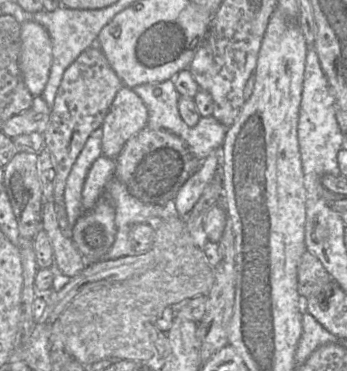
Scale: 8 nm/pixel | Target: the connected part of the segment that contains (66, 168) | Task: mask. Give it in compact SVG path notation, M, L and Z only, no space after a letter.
M98 46L85 50L64 72L51 109L50 120L44 132L45 147L54 160L55 179L53 202L61 231L72 238L65 205L65 188L74 163L90 135L102 126L111 105L123 83Z

